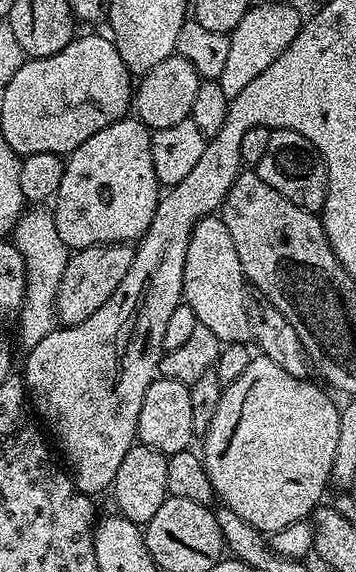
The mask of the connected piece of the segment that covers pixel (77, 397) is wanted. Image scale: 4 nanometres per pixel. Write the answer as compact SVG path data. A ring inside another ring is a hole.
M178 228L146 230L143 237L138 239L133 264L129 264L125 280L117 284L117 292L113 292L113 296L109 296L109 300L105 300L105 304L101 304L101 308L97 308L89 320L81 320L81 324L76 326L53 329L49 336L45 336L45 340L41 340L41 344L26 351L27 363L23 366L21 377L33 403L34 413L49 434L51 429L50 437L59 441L67 457L69 473L83 494L98 496L102 490L110 491L115 485L117 468L121 468L121 460L125 460L125 452L136 445L145 388L155 382L159 374L159 362L165 353L165 323L173 308L181 305L185 248L189 246L190 235L191 231Z

